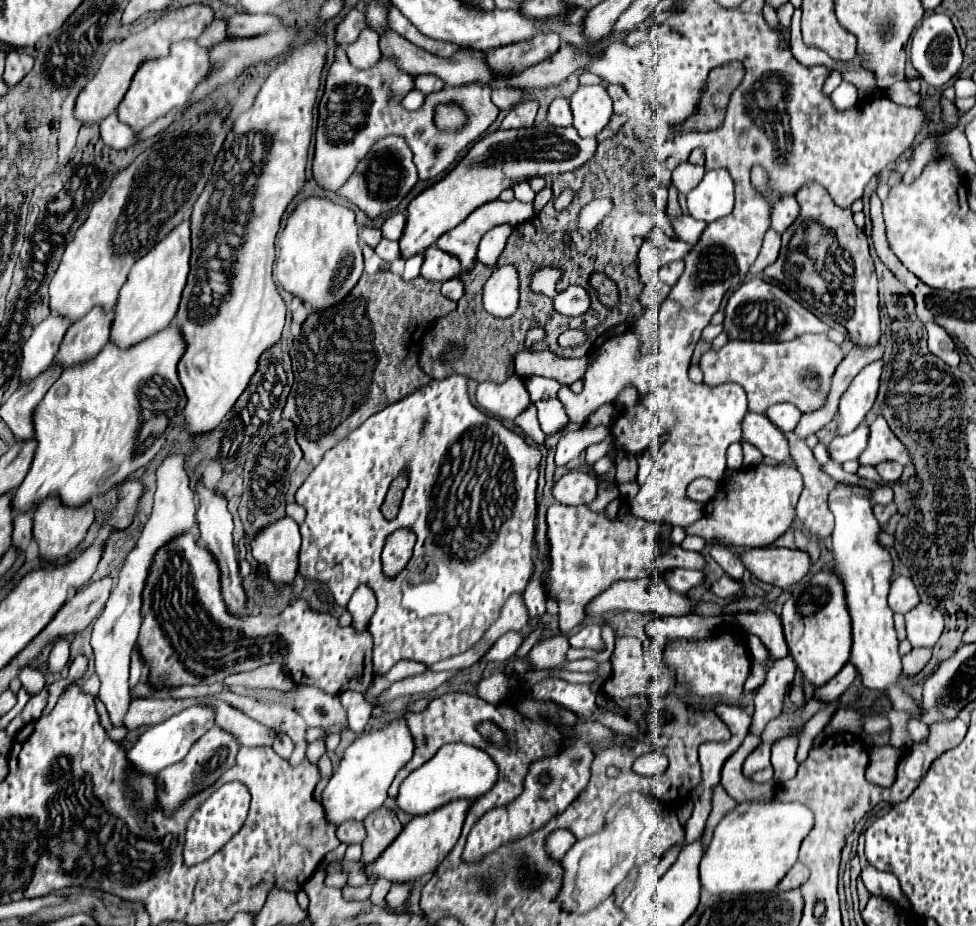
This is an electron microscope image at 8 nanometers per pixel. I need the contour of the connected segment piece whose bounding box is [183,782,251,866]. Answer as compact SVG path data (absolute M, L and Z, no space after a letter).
M239 782L223 784L219 790L215 790L189 818L187 830L185 830L185 844L183 844L183 864L195 866L199 862L205 862L219 850L219 846L227 844L243 826L247 818L247 806L251 802L251 796L247 794L247 788Z

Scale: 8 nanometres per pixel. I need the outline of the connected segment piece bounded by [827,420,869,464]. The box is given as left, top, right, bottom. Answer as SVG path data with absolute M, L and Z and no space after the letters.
M869 420L859 424L859 428L855 428L851 434L835 436L835 440L831 440L831 444L827 446L827 452L829 452L829 458L835 464L843 464L847 460L857 460L859 458L859 454L867 446L867 430L869 430L867 422Z

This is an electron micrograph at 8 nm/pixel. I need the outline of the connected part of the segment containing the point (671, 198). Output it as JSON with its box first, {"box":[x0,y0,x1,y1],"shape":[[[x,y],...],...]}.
{"box":[667,184,681,220],"shape":[[[673,184],[668,188],[667,214],[669,214],[669,220],[671,220],[675,214],[681,214],[681,208],[679,208],[678,203],[678,191]]]}

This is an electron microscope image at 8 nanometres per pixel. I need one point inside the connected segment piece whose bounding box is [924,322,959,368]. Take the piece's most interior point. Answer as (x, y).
(940, 343)

